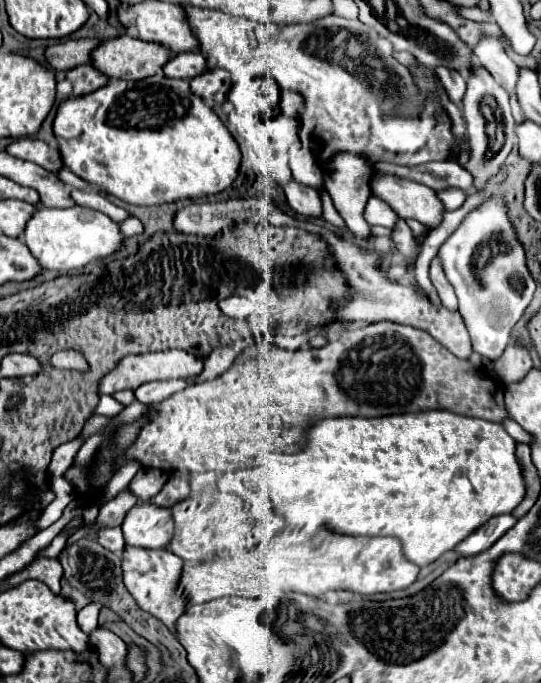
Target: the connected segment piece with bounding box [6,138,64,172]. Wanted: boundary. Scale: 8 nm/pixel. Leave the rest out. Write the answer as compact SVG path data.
M22 138L22 140L14 142L14 144L10 144L10 146L6 148L6 152L12 154L12 156L16 156L16 158L30 160L30 162L42 166L42 168L48 170L48 172L58 172L60 168L64 168L60 150L48 146L48 144L42 142L42 140Z

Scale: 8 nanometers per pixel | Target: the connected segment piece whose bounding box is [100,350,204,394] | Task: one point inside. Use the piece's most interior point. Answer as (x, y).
(132, 371)

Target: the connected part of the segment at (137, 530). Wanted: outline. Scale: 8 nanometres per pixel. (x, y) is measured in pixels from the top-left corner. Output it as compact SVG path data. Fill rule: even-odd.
M138 504L126 514L122 532L128 546L166 550L174 538L174 518L168 508Z

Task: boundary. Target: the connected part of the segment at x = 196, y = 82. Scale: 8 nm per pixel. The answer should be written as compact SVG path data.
M210 68L204 74L190 80L190 88L196 96L202 96L204 100L214 100L214 102L224 102L230 86L232 86L230 72L222 68Z

